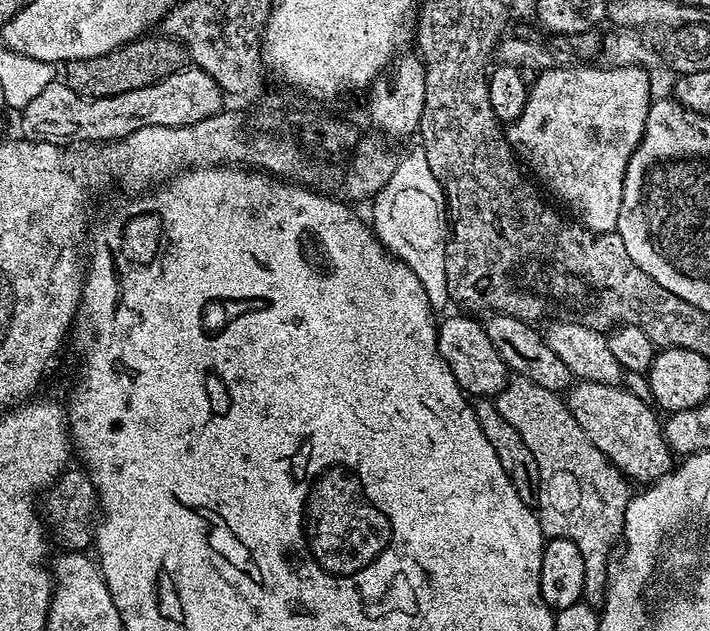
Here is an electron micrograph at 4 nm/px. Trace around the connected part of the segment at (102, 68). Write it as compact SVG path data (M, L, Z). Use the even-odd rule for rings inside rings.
M152 34L147 38L124 44L98 58L67 61L62 68L62 83L70 86L74 94L85 96L87 100L114 98L114 94L126 94L126 90L142 90L142 86L156 84L170 74L181 72L182 69L189 67L189 64L188 51L177 40Z

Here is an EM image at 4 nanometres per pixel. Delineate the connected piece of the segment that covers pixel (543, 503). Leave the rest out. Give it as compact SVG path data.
M513 375L494 399L498 414L518 430L530 454L534 454L534 462L538 462L538 515L545 537L570 538L570 542L582 550L582 558L592 560L586 574L583 599L593 606L603 605L610 567L608 551L624 531L624 515L630 499L629 481L590 442L563 395L546 390L525 376Z

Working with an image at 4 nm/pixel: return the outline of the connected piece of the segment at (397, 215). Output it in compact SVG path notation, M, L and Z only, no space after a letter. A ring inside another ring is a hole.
M413 146L404 157L401 155L397 159L390 182L376 193L371 204L372 231L395 259L418 274L418 282L422 282L422 290L426 290L433 313L443 313L443 308L450 304L446 290L446 246L450 231L448 206L442 186L438 178L434 178L430 162L426 162L423 148Z

